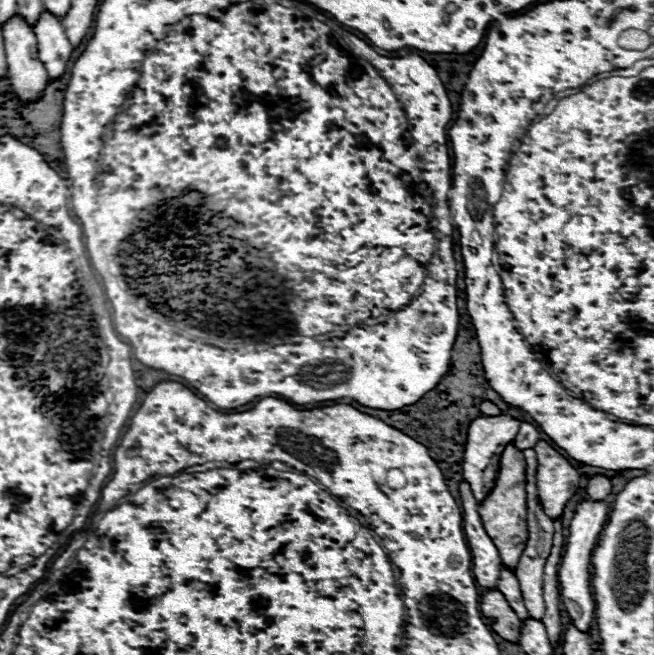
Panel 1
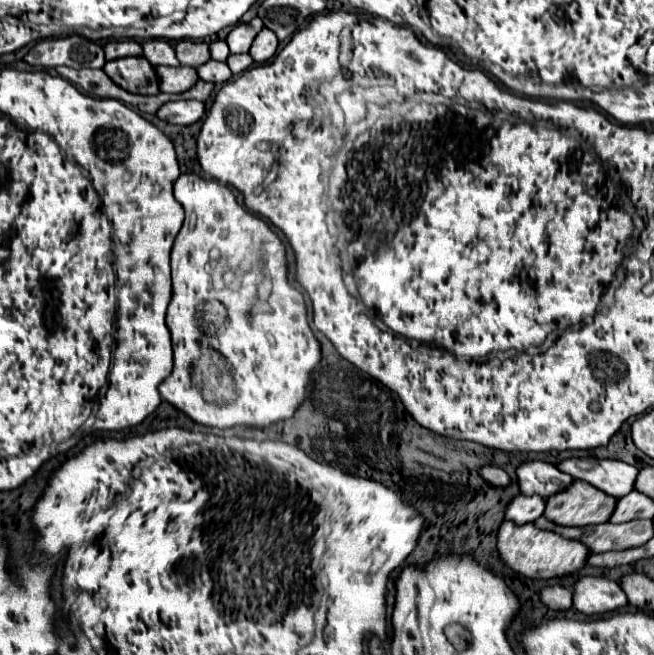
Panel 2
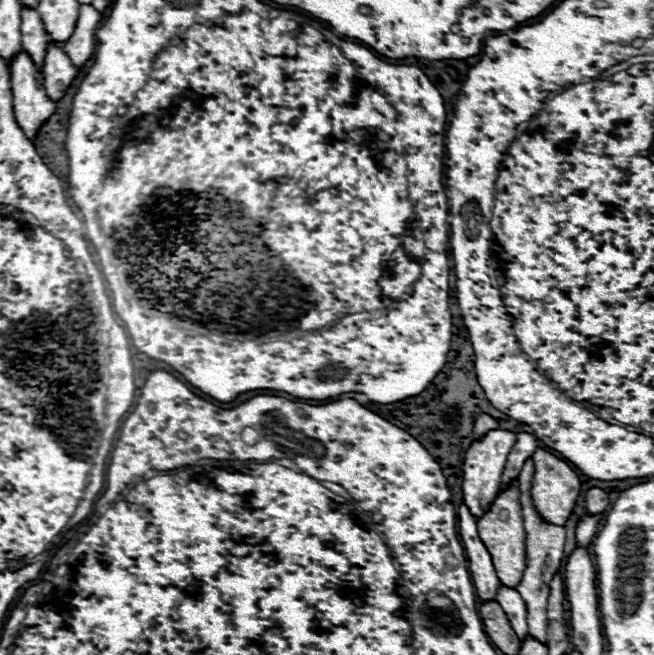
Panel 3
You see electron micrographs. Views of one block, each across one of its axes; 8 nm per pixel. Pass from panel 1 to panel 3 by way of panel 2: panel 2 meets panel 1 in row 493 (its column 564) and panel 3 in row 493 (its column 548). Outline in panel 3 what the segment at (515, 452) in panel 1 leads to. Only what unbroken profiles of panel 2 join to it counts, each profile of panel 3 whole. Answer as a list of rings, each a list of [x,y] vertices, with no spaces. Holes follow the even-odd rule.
[[[512,480],[506,490],[498,492],[492,506],[484,512],[484,518],[478,518],[478,534],[488,552],[492,552],[496,574],[500,582],[510,588],[518,586],[526,568],[526,532],[522,526],[522,506],[518,498],[520,498],[518,480]]]

